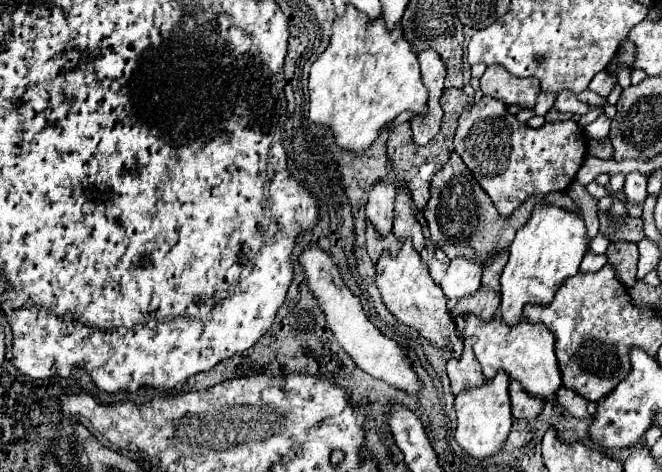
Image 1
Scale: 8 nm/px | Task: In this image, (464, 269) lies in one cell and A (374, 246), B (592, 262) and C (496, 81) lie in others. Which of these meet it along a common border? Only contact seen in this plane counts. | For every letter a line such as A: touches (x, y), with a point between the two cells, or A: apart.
A: apart
B: apart
C: apart

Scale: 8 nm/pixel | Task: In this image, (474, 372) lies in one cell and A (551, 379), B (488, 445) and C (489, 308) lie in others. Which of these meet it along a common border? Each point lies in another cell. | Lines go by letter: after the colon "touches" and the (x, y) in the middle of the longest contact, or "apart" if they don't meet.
A: touches (479, 363)
B: touches (470, 386)
C: apart

